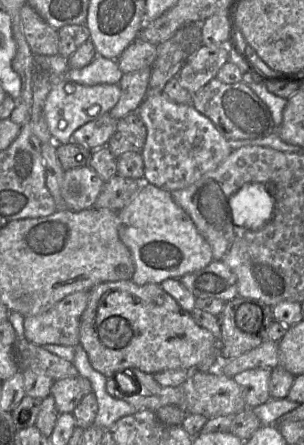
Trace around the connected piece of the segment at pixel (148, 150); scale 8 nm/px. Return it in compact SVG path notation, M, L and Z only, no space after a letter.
M149 93L137 110L146 127L146 142L141 151L144 162L143 181L172 192L214 171L233 151L228 140L214 123L192 104L179 104L165 94Z

